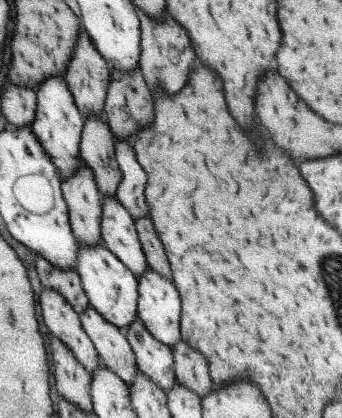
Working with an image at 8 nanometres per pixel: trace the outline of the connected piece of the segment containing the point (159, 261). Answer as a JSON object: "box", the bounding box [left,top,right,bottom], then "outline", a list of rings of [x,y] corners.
{"box":[134,214,173,281],"outline":[[[148,214],[144,215],[144,217],[138,217],[134,222],[148,267],[173,281],[171,269],[169,269],[169,263],[167,263],[167,255],[165,255],[163,245],[161,245],[161,241],[159,241],[159,237],[157,237],[151,216]]]}

